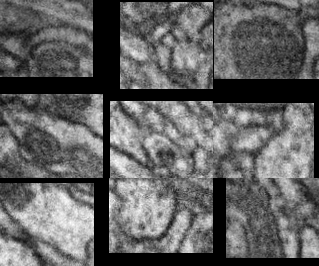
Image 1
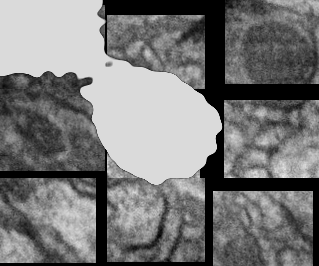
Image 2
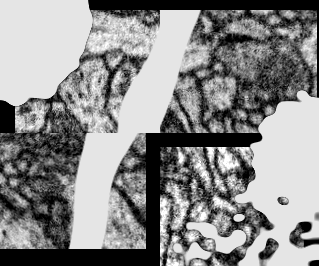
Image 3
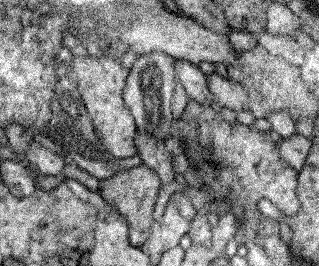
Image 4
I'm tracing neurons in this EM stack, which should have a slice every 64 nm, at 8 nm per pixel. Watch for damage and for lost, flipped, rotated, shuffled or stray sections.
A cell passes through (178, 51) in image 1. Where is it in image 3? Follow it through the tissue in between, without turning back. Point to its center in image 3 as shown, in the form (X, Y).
(220, 93)

